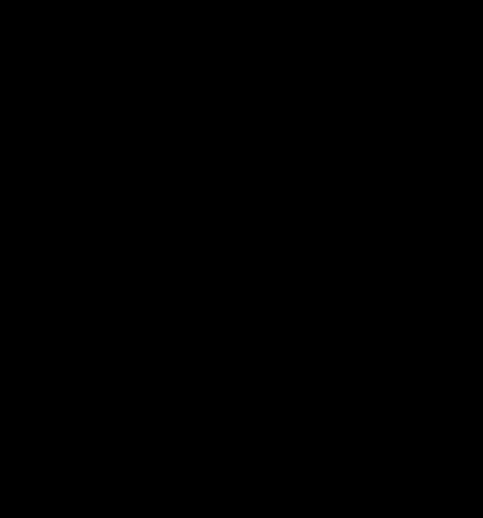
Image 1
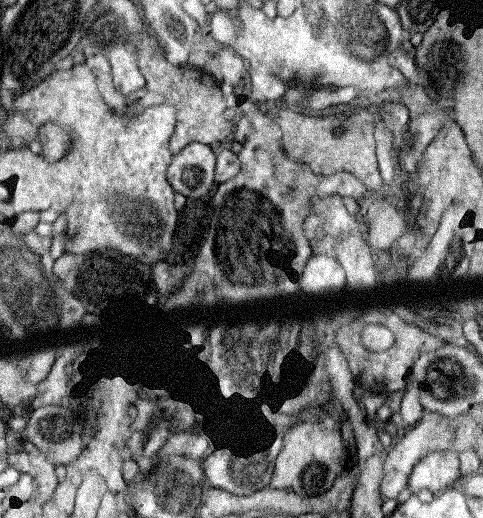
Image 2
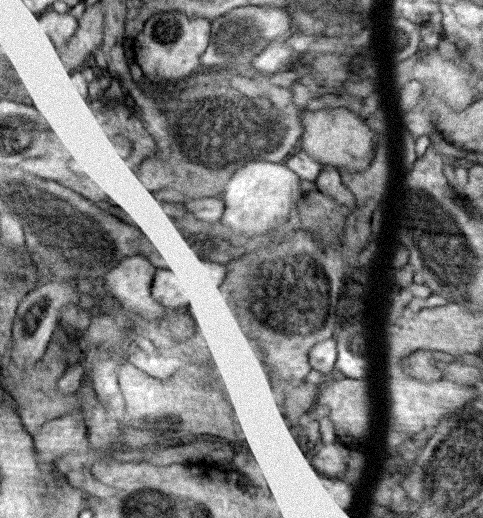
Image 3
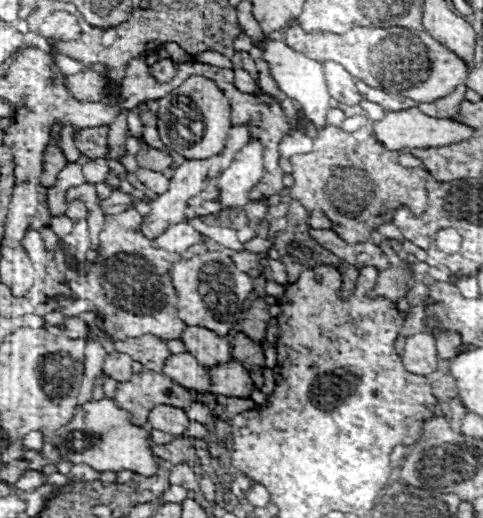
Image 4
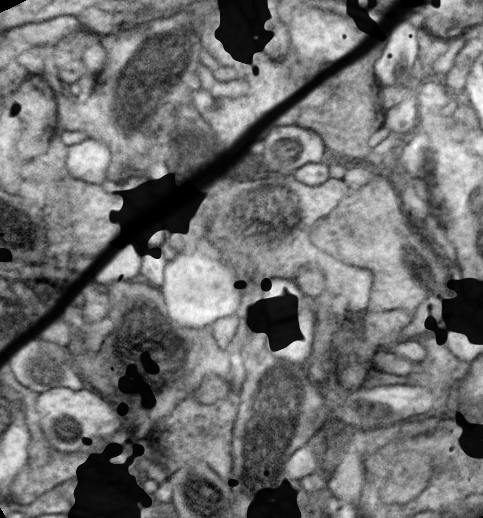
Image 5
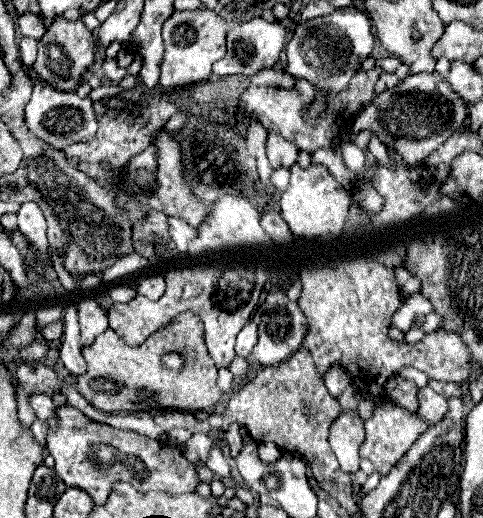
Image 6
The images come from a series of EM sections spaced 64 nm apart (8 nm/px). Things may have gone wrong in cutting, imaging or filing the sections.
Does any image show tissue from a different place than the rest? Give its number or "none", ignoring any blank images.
4

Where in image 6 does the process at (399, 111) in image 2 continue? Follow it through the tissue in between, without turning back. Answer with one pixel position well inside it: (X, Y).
(70, 356)

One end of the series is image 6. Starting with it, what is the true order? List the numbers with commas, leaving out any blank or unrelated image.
6, 5, 3, 2

